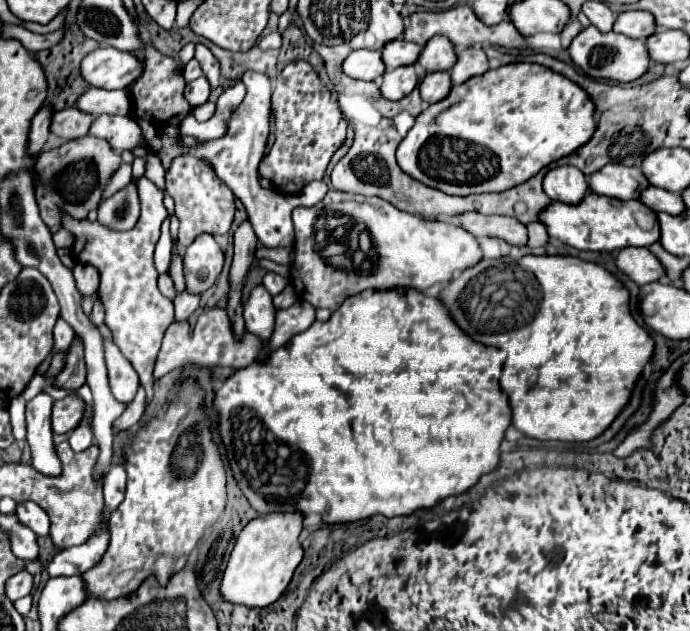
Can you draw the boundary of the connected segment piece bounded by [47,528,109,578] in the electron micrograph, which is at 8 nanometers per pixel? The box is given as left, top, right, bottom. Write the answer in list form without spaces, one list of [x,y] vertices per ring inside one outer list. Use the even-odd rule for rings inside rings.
[[[109,528],[95,530],[85,544],[55,554],[47,572],[51,578],[83,574],[93,566],[97,566],[97,562],[101,562],[107,546],[109,546]]]

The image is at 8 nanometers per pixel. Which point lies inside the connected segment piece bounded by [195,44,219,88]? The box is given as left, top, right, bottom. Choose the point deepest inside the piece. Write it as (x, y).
(208, 62)

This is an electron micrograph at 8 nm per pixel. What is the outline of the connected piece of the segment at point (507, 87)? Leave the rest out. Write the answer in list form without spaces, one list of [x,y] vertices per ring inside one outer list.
[[[507,64],[485,72],[481,78],[471,78],[465,86],[453,86],[445,100],[425,108],[399,144],[397,162],[405,174],[445,194],[503,192],[527,182],[541,168],[585,146],[597,130],[593,114],[591,98],[569,78],[539,64]]]

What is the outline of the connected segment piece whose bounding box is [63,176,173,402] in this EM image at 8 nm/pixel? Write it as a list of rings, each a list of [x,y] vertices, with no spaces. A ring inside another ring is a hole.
[[[145,176],[139,178],[137,188],[141,198],[141,218],[133,230],[113,232],[99,222],[73,222],[73,218],[63,218],[63,228],[75,234],[75,244],[71,248],[75,260],[91,264],[101,272],[99,298],[105,306],[105,324],[121,354],[137,370],[149,402],[153,398],[153,364],[163,334],[173,322],[173,302],[159,292],[157,270],[153,266],[153,250],[161,234],[161,224],[169,212],[163,204],[163,192],[151,180]]]

